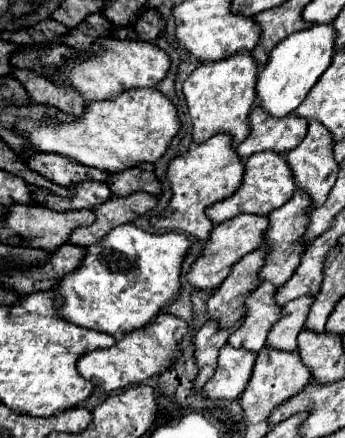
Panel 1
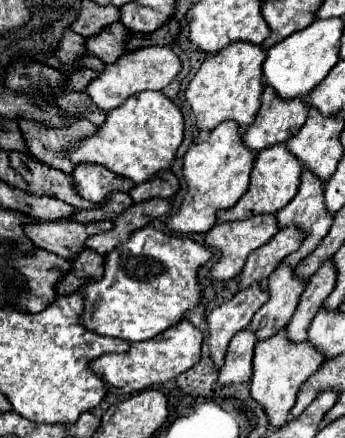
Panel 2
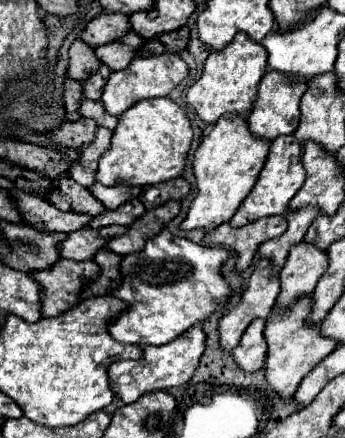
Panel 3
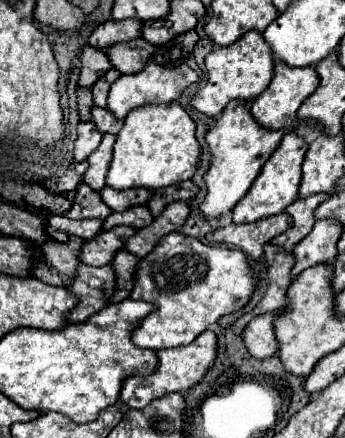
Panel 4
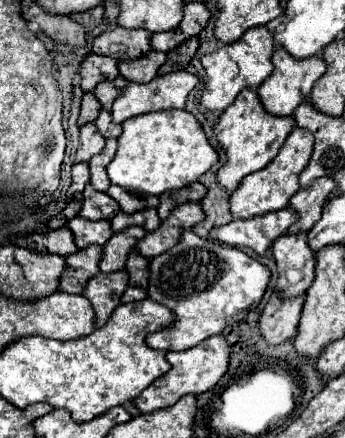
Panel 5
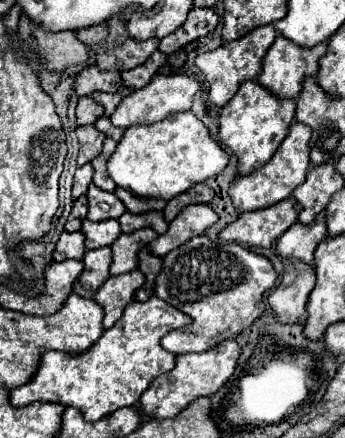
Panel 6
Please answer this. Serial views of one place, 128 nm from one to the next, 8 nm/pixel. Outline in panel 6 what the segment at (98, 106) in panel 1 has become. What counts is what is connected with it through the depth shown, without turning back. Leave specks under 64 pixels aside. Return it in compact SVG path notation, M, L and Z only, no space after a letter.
M186 110L150 126L126 128L116 152L108 160L108 174L120 188L136 196L170 200L194 184L218 176L226 164L228 154L210 138L208 128Z

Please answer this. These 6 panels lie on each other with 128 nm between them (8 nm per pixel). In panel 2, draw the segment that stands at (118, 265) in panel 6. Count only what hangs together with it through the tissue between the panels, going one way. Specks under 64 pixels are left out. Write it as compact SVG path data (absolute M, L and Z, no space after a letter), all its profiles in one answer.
M110 220L104 222L90 222L90 224L80 224L80 222L38 222L38 224L30 224L24 226L26 234L30 236L30 240L48 252L54 252L60 258L66 260L74 260L84 248L84 240L88 240L88 236L96 236L96 232L108 232L108 228L112 228Z

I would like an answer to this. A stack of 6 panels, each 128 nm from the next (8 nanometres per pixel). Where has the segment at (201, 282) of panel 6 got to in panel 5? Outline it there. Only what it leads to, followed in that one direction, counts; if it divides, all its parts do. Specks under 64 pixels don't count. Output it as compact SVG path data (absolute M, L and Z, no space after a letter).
M190 230L184 232L172 250L156 256L150 264L148 298L168 306L176 314L176 322L170 328L150 334L146 338L148 346L162 352L190 350L202 340L222 334L226 326L242 320L238 314L260 304L268 282L270 270L242 250L204 240Z

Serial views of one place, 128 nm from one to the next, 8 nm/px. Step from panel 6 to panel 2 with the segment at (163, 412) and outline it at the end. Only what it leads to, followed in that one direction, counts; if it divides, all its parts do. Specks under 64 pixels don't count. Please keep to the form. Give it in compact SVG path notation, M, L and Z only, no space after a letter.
M182 320L178 326L162 332L162 336L154 336L152 340L136 342L124 354L104 354L92 362L94 372L104 380L108 388L116 388L116 394L128 396L140 390L146 390L156 384L164 384L178 374L186 372L200 360L202 348L202 330L194 328L188 320Z

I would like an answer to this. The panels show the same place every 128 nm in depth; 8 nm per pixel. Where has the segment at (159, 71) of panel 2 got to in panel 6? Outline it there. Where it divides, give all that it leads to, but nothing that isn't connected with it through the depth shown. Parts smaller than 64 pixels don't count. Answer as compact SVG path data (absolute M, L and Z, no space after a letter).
M172 74L172 76L154 76L144 88L134 90L130 96L126 96L118 108L114 110L114 114L110 116L112 124L116 128L130 128L136 124L154 124L164 120L170 114L182 112L182 110L190 110L192 106L192 98L198 92L198 82L194 78L188 78L184 74Z

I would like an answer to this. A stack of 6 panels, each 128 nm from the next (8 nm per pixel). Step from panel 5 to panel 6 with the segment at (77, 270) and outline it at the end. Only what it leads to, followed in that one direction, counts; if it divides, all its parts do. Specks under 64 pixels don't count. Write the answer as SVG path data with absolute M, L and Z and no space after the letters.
M98 248L98 250L88 250L84 254L84 272L80 278L74 282L74 294L82 298L94 298L94 292L110 278L110 264L112 264L112 250Z

